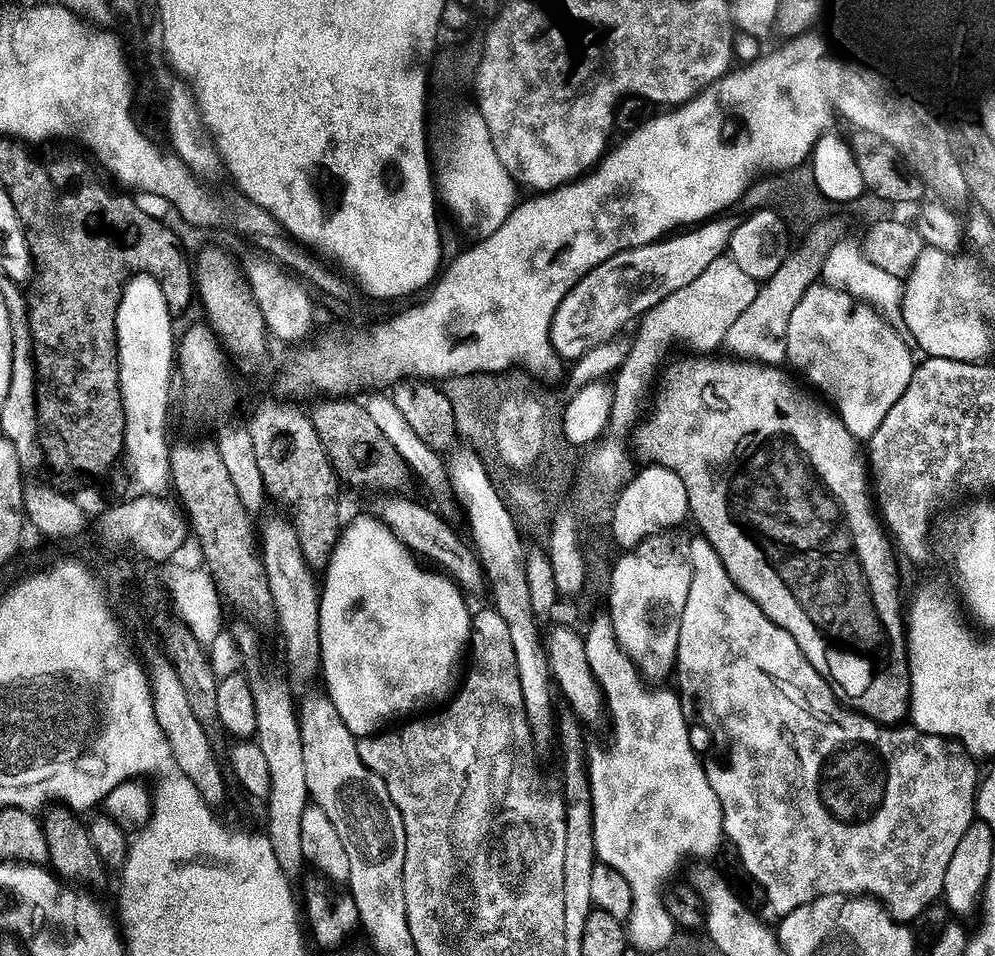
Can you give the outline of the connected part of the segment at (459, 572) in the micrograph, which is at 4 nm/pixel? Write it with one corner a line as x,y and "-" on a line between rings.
384,494
377,506
375,515
399,538
415,555
436,562
467,595
478,594
485,589
486,577
477,553
466,548
461,538
434,511
404,498
402,494

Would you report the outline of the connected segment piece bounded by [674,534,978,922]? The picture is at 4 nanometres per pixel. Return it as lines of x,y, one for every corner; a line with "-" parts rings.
699,534
693,536
693,540
689,544
686,544
686,555
692,567
692,577
690,578
690,594
686,594
686,607
682,609
682,630
678,630
678,650
676,651
674,676
675,679
680,679
682,687
689,687
688,693
683,693
683,703
688,706
696,704
696,720
694,716
694,723
690,728
695,747
700,750
703,750
703,748
712,748
712,753
708,756
709,761
707,760
706,771
710,786
714,790
714,794
718,794
718,802
722,806
722,822
724,823
724,834
727,843
729,845
732,843
736,847
736,852
740,855
740,860
744,863
745,870
764,887
764,892
768,895
768,904
777,914
793,912
798,906
808,904
811,900
817,900
819,896
866,896
880,901
895,920
915,922
924,910
941,899
944,890
942,878
946,874
946,865
950,863
950,857
954,855
954,850
957,849
958,842
962,842
962,834
966,834
966,830
973,822
978,787
976,768
972,765
975,764
973,757
969,756
967,752
961,750
953,741
945,737
927,736
926,733
919,732
917,728
911,726
885,726
873,720
867,720
864,716
858,716
855,712
845,708
843,703
838,702
837,697
834,695
832,685
822,679
818,674
818,670
814,670
814,666
810,666
810,662
806,662
802,650
798,650
798,642
794,642
794,638
790,634
786,634
786,630
782,630
777,624
770,622
770,618
766,618
766,614
762,614
762,610
758,610
756,603
732,581
730,574
726,574
726,566
722,566
722,558
718,558
714,546
710,546
707,538

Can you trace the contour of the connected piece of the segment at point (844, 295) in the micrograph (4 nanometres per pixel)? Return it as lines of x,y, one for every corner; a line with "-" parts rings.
822,282
814,283
806,290
788,322
785,336
787,363
800,372
819,395
826,396
824,398
831,404
840,421
860,442
873,436
882,419
889,413
890,406
894,406
894,402
902,396
913,376
915,359
912,360
912,354
904,342
905,337
902,334
901,337
893,328
871,305
856,301
848,292

